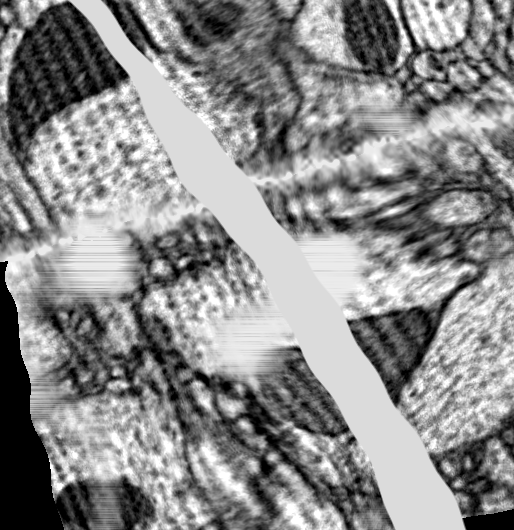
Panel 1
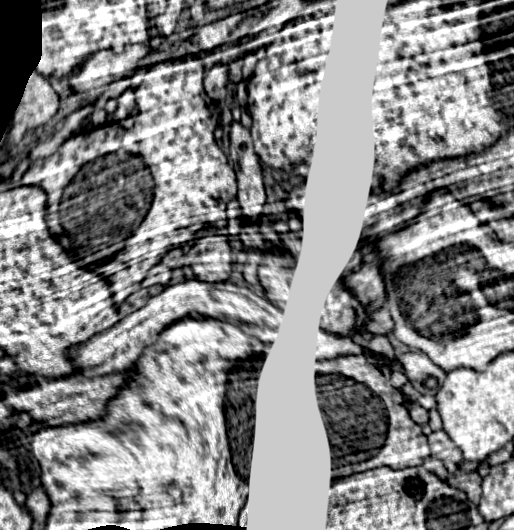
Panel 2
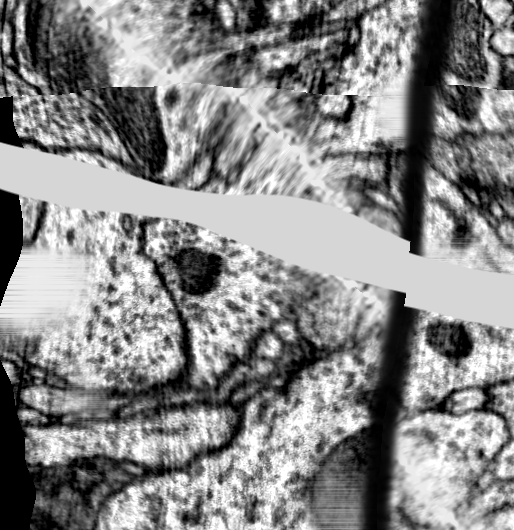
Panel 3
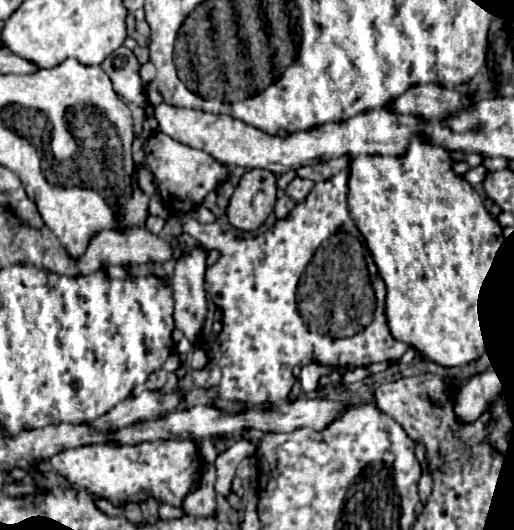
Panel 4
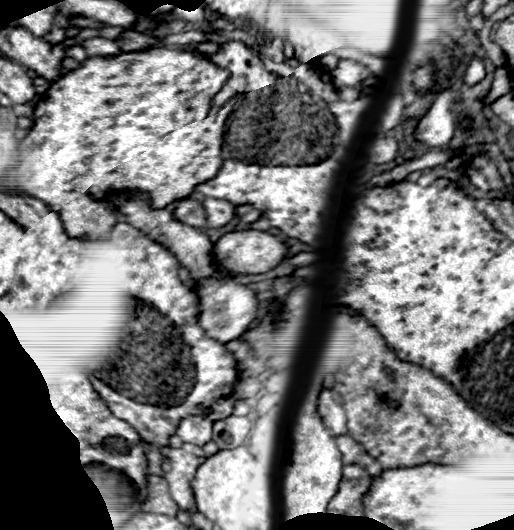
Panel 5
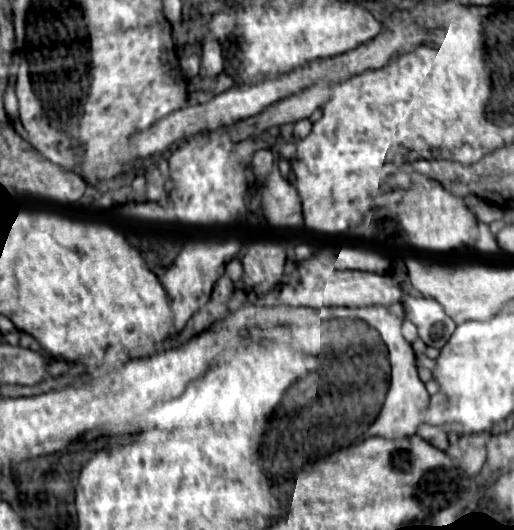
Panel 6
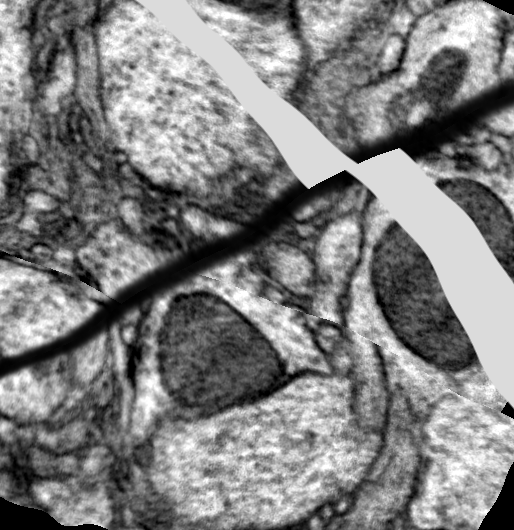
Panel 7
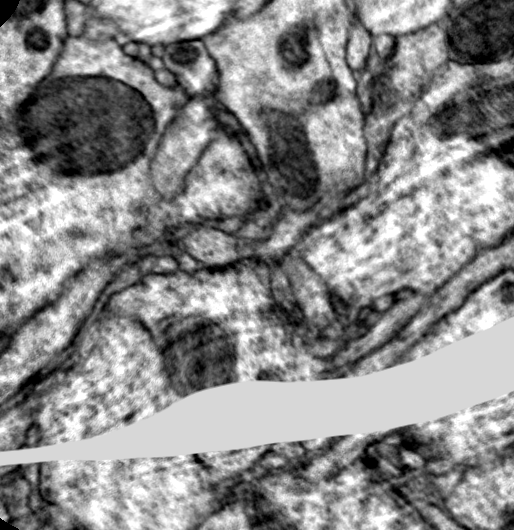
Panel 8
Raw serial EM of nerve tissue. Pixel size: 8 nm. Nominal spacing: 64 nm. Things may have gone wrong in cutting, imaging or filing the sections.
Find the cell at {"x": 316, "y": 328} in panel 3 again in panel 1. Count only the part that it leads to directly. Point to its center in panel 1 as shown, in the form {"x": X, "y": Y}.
{"x": 459, "y": 205}

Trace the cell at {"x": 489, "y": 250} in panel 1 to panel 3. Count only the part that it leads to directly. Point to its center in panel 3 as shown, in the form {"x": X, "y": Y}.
{"x": 272, "y": 347}

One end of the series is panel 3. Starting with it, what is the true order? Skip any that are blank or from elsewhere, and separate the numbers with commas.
3, 8, 6, 4, 2, 7, 5, 1

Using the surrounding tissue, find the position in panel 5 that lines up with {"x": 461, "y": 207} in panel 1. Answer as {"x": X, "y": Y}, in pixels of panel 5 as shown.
{"x": 242, "y": 253}

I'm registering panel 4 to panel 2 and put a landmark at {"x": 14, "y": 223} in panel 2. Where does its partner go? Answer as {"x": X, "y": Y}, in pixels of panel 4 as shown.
{"x": 422, "y": 305}

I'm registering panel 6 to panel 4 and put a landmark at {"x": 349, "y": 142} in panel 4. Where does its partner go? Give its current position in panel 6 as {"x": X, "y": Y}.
{"x": 185, "y": 360}

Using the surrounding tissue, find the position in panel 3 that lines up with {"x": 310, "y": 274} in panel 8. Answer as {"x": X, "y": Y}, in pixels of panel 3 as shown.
{"x": 358, "y": 126}

